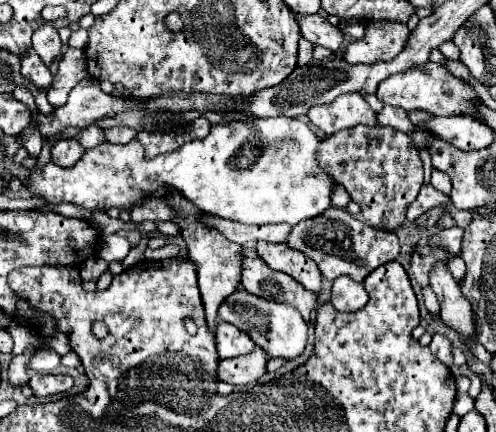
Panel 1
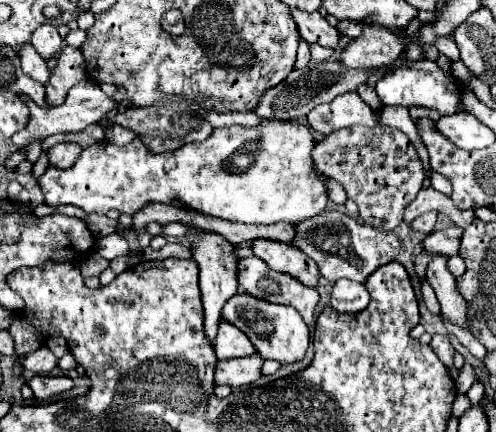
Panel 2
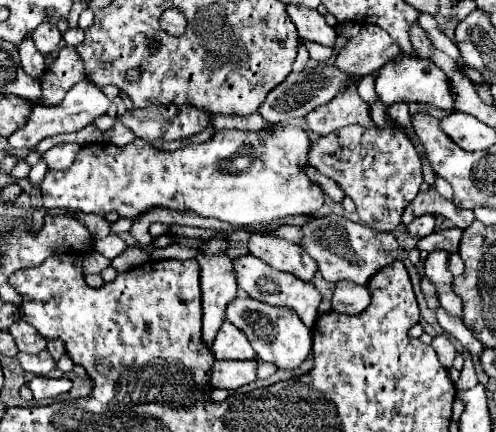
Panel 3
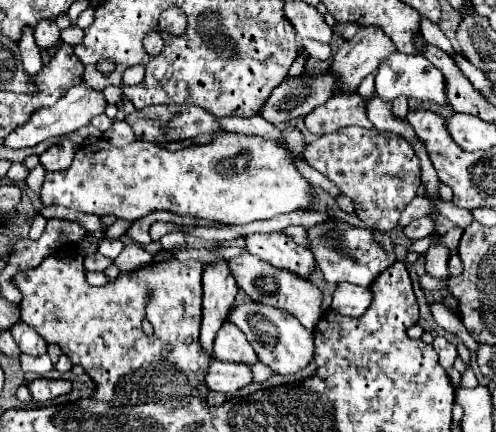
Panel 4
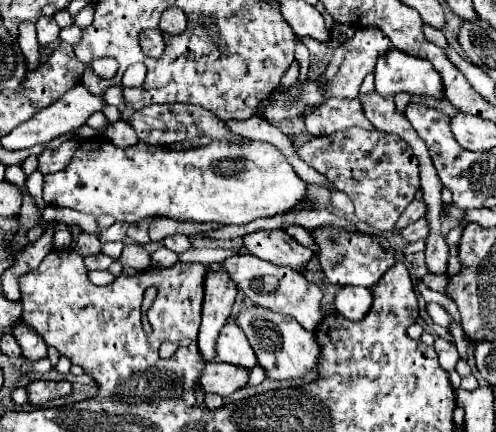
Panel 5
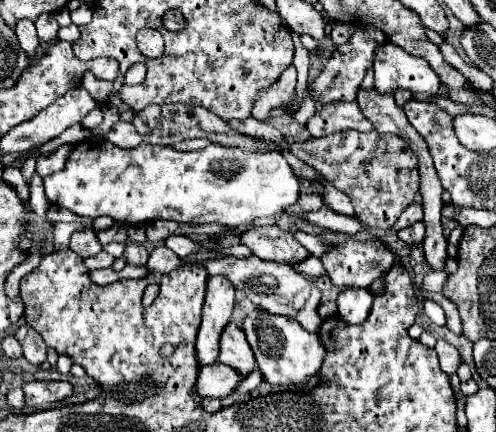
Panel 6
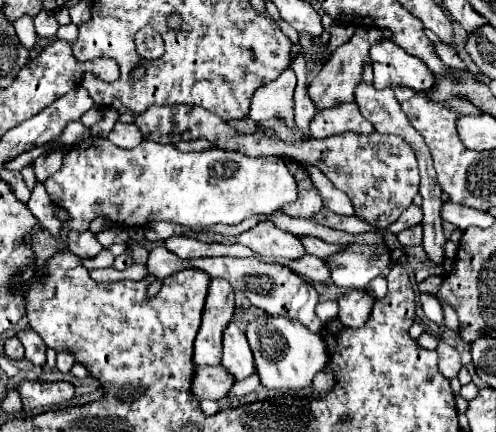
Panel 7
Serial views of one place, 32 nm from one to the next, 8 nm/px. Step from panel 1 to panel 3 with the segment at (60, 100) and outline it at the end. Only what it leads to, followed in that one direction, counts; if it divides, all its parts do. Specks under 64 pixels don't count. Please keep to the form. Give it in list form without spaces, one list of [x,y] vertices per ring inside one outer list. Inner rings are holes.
[[[62,46],[56,60],[44,70],[44,76],[40,78],[40,104],[56,106],[64,98],[64,92],[68,92],[84,77],[84,64],[76,50],[72,46]]]

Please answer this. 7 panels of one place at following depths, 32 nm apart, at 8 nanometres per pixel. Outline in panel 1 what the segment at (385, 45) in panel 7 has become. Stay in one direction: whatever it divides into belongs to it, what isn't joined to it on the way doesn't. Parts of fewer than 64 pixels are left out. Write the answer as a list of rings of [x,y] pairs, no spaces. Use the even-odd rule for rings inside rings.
[[[426,62],[418,68],[410,68],[406,72],[398,72],[398,74],[392,74],[388,76],[386,80],[382,80],[378,84],[378,90],[376,90],[376,96],[384,102],[384,104],[390,104],[390,106],[400,106],[404,110],[424,110],[424,112],[430,112],[434,116],[456,116],[456,114],[470,114],[474,118],[476,112],[472,112],[472,108],[468,108],[468,100],[472,100],[472,96],[476,96],[474,88],[452,76],[444,66],[440,66],[438,62]]]

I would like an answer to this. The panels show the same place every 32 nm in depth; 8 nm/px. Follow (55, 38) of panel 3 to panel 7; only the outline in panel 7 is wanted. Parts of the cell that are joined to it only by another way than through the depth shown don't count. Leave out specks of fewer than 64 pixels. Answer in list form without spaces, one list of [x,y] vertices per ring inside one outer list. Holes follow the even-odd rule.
[[[40,12],[36,18],[34,18],[34,26],[36,26],[36,32],[40,36],[52,36],[56,34],[58,30],[58,22],[54,18],[54,12]]]

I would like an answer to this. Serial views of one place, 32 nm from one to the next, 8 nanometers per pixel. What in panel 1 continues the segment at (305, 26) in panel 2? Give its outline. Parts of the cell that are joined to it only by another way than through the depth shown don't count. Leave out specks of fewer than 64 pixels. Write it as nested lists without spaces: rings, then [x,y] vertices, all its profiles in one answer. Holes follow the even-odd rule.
[[[296,12],[296,22],[300,26],[300,34],[308,42],[318,44],[318,46],[324,46],[324,48],[330,48],[334,52],[340,48],[340,44],[342,44],[342,32],[340,32],[340,28],[332,26],[320,14],[306,16],[306,14],[298,14]]]

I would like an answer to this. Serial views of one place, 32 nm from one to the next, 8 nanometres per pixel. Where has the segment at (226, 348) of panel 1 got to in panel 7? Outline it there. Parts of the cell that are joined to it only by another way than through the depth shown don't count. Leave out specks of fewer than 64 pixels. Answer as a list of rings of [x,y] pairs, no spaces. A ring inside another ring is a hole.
[[[230,322],[228,328],[224,330],[222,364],[234,376],[234,380],[244,380],[250,374],[254,374],[252,352],[246,342],[246,334],[234,322]]]

